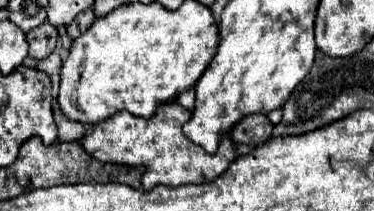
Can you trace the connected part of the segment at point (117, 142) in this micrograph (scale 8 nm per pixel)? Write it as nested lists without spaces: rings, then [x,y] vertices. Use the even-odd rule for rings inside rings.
[[[176,101],[160,105],[158,113],[150,119],[120,111],[114,117],[92,125],[92,131],[80,143],[86,149],[86,153],[90,157],[96,157],[98,161],[118,163],[118,165],[128,165],[128,167],[134,167],[136,163],[144,165],[146,167],[144,177],[142,177],[144,191],[150,191],[152,187],[160,183],[168,187],[178,187],[186,183],[204,183],[204,181],[216,179],[236,159],[234,143],[230,141],[230,137],[222,137],[220,147],[214,155],[204,153],[200,145],[192,143],[182,133],[182,125],[188,119],[190,119],[190,111],[184,109]]]

